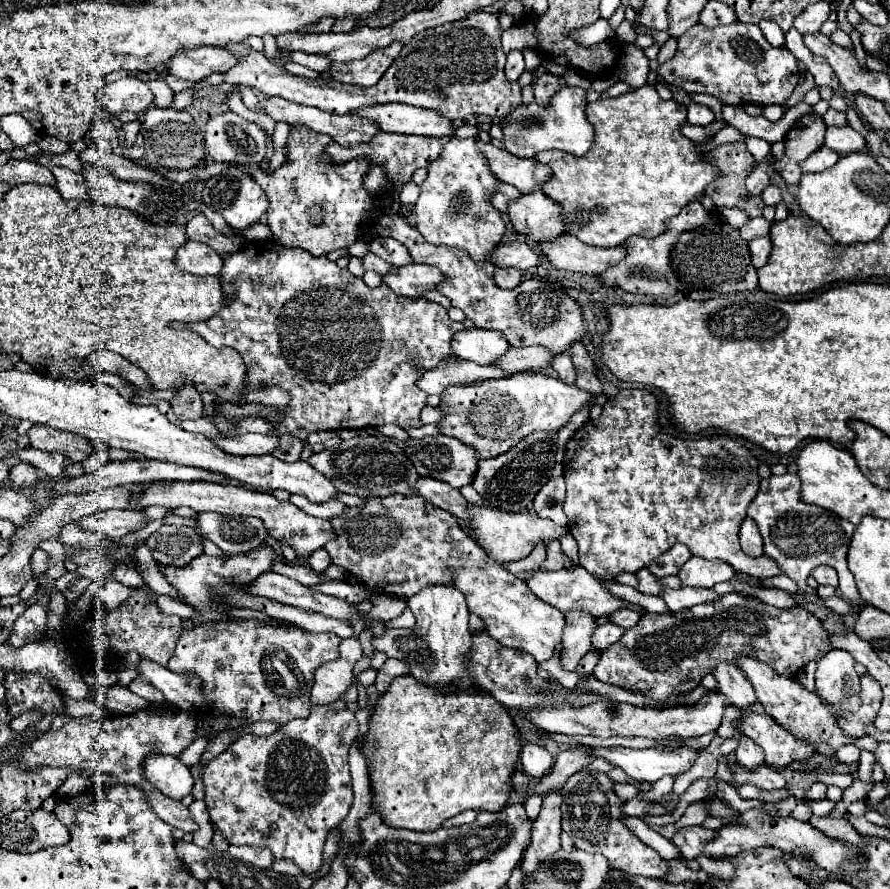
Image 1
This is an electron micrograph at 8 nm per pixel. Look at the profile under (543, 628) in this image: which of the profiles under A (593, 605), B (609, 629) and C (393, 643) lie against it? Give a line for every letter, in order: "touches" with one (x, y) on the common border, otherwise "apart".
A: touches (543, 600)
B: apart
C: touches (446, 585)

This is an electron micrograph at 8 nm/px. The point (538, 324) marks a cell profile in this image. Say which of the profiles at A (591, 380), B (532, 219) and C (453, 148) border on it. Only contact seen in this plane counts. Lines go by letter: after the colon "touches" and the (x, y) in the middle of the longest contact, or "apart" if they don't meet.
A: touches (573, 342)
B: apart
C: touches (450, 246)

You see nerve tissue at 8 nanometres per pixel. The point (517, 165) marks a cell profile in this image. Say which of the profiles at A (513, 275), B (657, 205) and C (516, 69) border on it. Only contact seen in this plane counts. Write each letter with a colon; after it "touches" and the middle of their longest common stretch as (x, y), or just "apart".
A: apart
B: touches (549, 168)
C: apart

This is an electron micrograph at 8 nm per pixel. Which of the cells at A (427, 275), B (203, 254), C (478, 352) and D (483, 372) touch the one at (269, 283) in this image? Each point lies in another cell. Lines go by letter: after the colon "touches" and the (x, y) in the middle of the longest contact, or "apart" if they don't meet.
A: touches (398, 294)
B: touches (222, 266)
C: touches (451, 339)
D: touches (428, 370)

